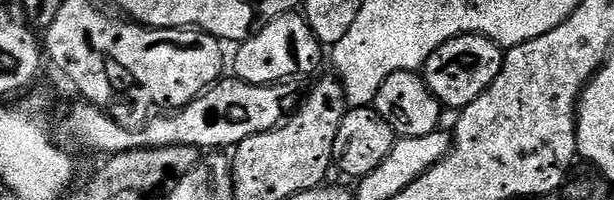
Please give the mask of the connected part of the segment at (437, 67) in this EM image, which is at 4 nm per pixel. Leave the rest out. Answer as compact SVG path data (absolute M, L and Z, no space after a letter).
M462 34L437 48L433 56L424 64L421 77L439 105L448 111L458 112L465 109L493 80L497 80L497 72L503 67L504 51L493 40L483 34Z

